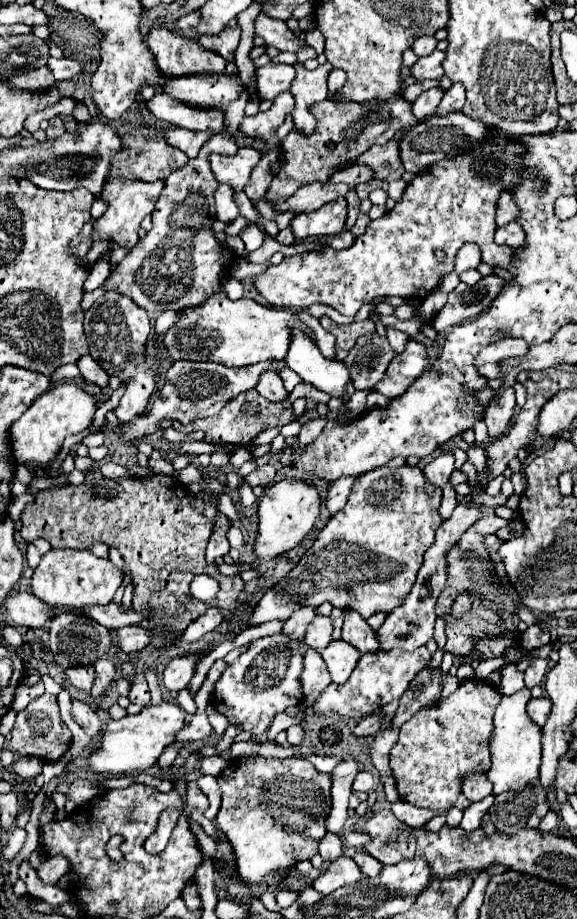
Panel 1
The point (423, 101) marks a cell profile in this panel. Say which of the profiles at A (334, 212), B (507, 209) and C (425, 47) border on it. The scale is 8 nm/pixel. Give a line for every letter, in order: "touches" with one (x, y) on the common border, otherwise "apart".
A: apart
B: apart
C: apart

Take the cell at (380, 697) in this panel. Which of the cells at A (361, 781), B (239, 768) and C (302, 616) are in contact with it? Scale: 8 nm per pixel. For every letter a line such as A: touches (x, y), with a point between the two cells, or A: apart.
A: apart
B: apart
C: apart

